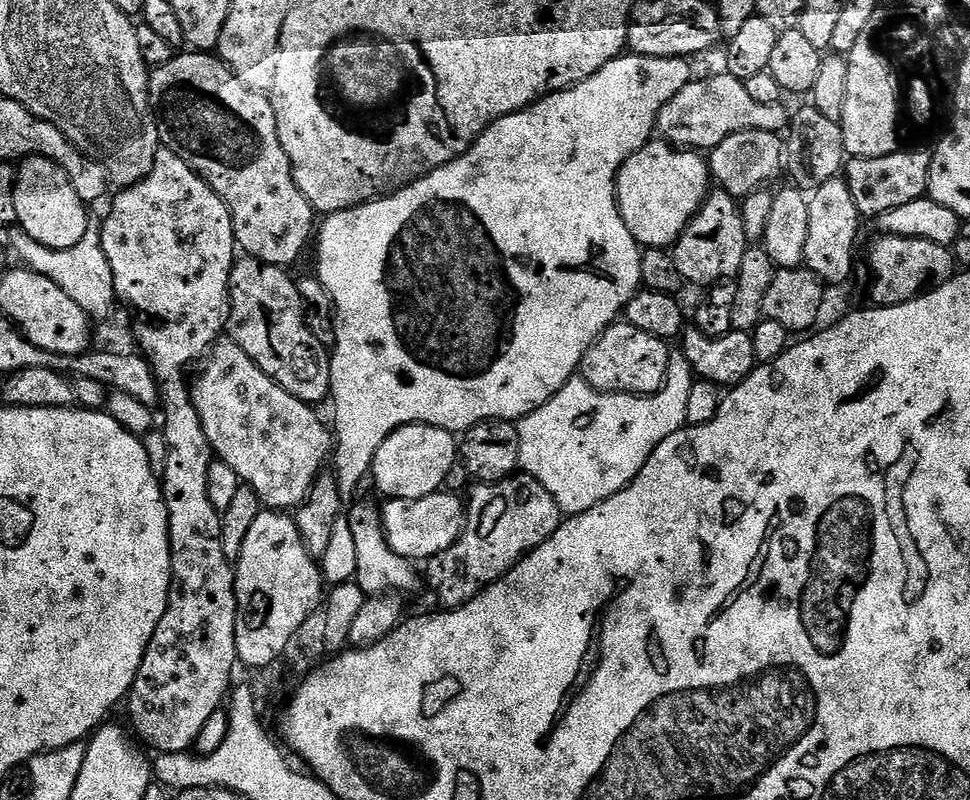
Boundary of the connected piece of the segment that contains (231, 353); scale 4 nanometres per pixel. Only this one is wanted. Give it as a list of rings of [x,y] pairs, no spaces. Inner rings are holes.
[[[221,338],[212,346],[212,351],[207,357],[206,363],[203,365],[204,373],[200,376],[197,384],[191,385],[192,389],[192,405],[198,410],[200,421],[202,422],[202,430],[206,430],[206,438],[210,442],[215,459],[226,462],[226,466],[234,469],[234,474],[238,474],[238,478],[254,490],[254,494],[258,494],[261,505],[268,510],[292,510],[301,505],[308,497],[308,492],[314,486],[316,479],[325,471],[324,463],[329,463],[330,457],[334,452],[334,436],[326,425],[320,421],[320,416],[313,405],[306,403],[304,400],[298,399],[294,394],[290,394],[282,386],[278,386],[278,382],[274,382],[274,378],[270,378],[261,370],[257,364],[246,354],[246,350],[242,350],[242,346],[238,346],[230,338]]]

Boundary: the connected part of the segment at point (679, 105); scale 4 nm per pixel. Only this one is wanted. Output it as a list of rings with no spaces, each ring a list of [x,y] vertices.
[[[727,74],[708,76],[705,80],[693,78],[686,86],[682,86],[682,90],[678,90],[678,94],[674,94],[674,98],[670,98],[670,102],[666,102],[662,106],[662,110],[656,119],[656,126],[659,135],[677,149],[711,150],[718,146],[718,142],[726,142],[726,138],[730,138],[730,134],[735,132],[766,130],[777,134],[783,133],[787,129],[790,119],[789,109],[786,110],[784,107],[783,103],[763,105],[762,102],[757,102],[746,91],[746,86],[742,80]]]

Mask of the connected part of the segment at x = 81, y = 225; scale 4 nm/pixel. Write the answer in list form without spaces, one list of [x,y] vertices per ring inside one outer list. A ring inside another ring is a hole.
[[[30,156],[19,161],[16,168],[16,189],[14,190],[16,224],[30,238],[50,246],[50,250],[66,250],[82,242],[90,219],[89,205],[74,190],[66,170],[45,156]]]

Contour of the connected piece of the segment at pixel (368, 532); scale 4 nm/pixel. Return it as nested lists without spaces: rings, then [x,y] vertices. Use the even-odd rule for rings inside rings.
[[[353,503],[347,509],[351,533],[354,534],[355,553],[358,554],[357,572],[354,582],[364,594],[382,596],[385,594],[405,594],[416,592],[422,588],[422,576],[416,573],[417,565],[413,561],[402,558],[402,554],[394,554],[390,550],[388,539],[384,533],[384,517],[379,507],[372,504]]]

